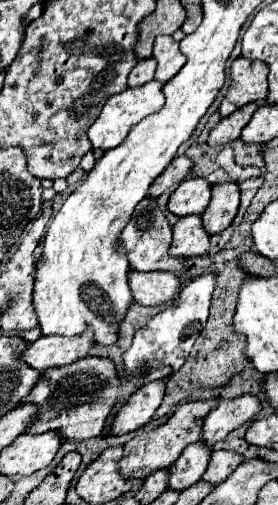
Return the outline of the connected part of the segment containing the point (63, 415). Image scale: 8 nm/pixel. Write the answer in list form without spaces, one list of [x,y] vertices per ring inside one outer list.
[[[80,358],[70,366],[62,366],[56,370],[42,372],[40,380],[32,388],[32,392],[22,398],[20,404],[36,404],[38,418],[28,428],[28,434],[44,434],[50,430],[58,430],[64,440],[88,440],[92,436],[100,436],[106,424],[106,418],[116,404],[120,392],[120,380],[112,360],[108,358]]]

